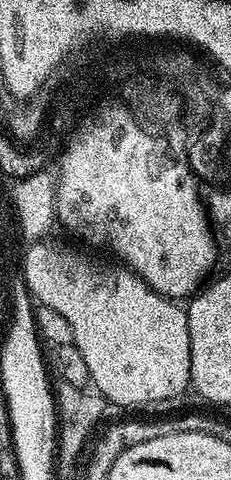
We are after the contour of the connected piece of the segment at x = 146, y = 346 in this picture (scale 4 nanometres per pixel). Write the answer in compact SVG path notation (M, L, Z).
M32 243L24 253L24 273L22 280L28 285L28 291L39 304L46 307L54 307L54 311L59 311L74 331L72 344L82 351L82 359L86 359L88 376L95 392L104 398L105 402L116 405L152 405L155 401L172 401L175 397L180 397L184 392L189 392L192 380L192 368L190 367L190 331L188 330L188 315L183 308L180 309L175 300L171 297L163 297L161 293L156 293L147 285L138 274L120 263L103 265L100 261L91 261L88 257L83 257L80 253L75 253L72 249L59 249L56 245L44 245L48 243Z

